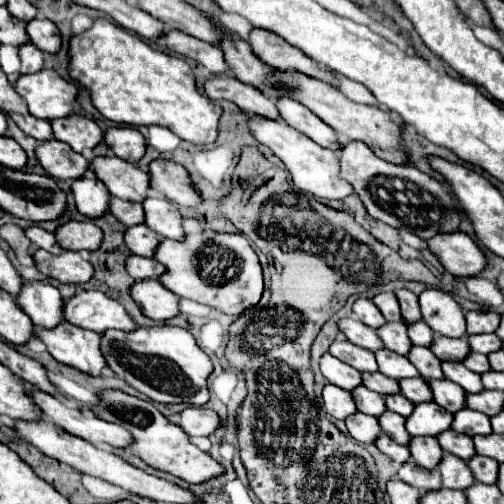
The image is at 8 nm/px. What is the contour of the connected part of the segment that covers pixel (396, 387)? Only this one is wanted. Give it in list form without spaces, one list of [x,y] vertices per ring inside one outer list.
[[[374,372],[374,374],[362,374],[362,384],[368,388],[368,390],[374,390],[378,392],[380,396],[390,396],[390,394],[400,394],[400,384],[398,380],[394,378],[388,378],[380,372]]]

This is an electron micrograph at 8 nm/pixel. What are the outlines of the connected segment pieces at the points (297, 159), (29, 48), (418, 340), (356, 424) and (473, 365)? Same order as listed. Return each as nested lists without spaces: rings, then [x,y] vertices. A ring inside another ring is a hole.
[[[252,116],[248,120],[248,126],[250,126],[250,132],[254,134],[254,138],[260,144],[266,144],[286,164],[296,188],[300,188],[302,192],[310,192],[316,198],[332,198],[332,200],[342,200],[354,192],[346,180],[338,178],[340,160],[338,160],[336,152],[318,146],[314,140],[310,140],[302,132],[288,126],[284,120],[274,122],[274,120],[268,120],[262,116]]]
[[[32,42],[20,46],[20,60],[22,60],[22,74],[32,74],[44,68],[44,52],[38,50]]]
[[[416,322],[414,326],[408,326],[408,334],[410,334],[410,340],[414,342],[414,346],[430,348],[434,342],[434,332],[424,322]]]
[[[352,414],[350,418],[346,418],[346,426],[348,432],[354,440],[362,442],[362,444],[374,444],[376,438],[382,434],[382,428],[378,424],[378,418],[374,416],[366,416],[366,414]]]
[[[476,352],[468,354],[468,358],[466,358],[462,364],[464,364],[466,368],[470,368],[472,372],[476,372],[476,374],[484,374],[484,372],[490,370],[488,356],[484,356],[484,354],[476,354]]]

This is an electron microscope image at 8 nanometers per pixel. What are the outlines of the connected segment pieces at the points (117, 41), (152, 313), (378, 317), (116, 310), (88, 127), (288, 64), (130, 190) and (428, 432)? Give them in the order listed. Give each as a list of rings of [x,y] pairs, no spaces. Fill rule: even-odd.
[[[98,18],[94,26],[70,40],[70,66],[68,72],[74,80],[78,80],[84,88],[92,92],[92,102],[98,112],[116,122],[126,126],[164,126],[170,128],[176,136],[190,144],[206,146],[212,144],[218,136],[218,120],[222,116],[222,108],[212,104],[212,100],[204,98],[196,88],[196,78],[188,62],[176,56],[168,56],[164,52],[152,50],[144,40],[130,34],[118,24],[112,24],[106,18]]]
[[[150,278],[150,282],[136,282],[132,294],[144,314],[156,322],[166,322],[180,314],[180,298],[164,288],[156,278]]]
[[[366,298],[356,300],[356,304],[354,304],[354,316],[360,322],[364,322],[366,326],[374,328],[374,330],[378,330],[378,328],[382,328],[386,324],[386,320],[382,318],[382,312],[374,306],[372,300],[366,300]]]
[[[78,290],[68,302],[64,310],[66,322],[104,334],[106,330],[136,330],[136,322],[124,310],[124,306],[116,300],[106,298],[106,294],[98,290]]]
[[[72,114],[70,118],[60,118],[58,122],[52,122],[52,130],[54,138],[66,142],[74,152],[92,150],[104,138],[100,126],[82,114]]]
[[[256,28],[250,32],[248,42],[254,48],[254,54],[258,54],[258,58],[262,58],[268,66],[272,66],[276,70],[300,72],[300,74],[306,74],[310,78],[318,78],[326,84],[332,84],[336,88],[340,86],[334,72],[320,68],[316,62],[312,64],[312,60],[302,50],[290,46],[286,40],[282,40],[274,32]]]
[[[104,156],[94,158],[92,168],[96,176],[106,184],[112,196],[130,200],[130,202],[144,202],[150,188],[150,176],[142,172],[138,166],[122,162],[118,156]]]
[[[424,402],[414,406],[414,414],[406,418],[406,430],[412,436],[438,436],[450,430],[454,414],[442,410],[436,402]]]

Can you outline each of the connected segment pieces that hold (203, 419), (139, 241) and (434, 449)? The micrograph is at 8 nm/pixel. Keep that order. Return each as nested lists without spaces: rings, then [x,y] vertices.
[[[190,406],[180,414],[180,426],[190,436],[210,436],[222,426],[222,418],[214,410]]]
[[[132,226],[126,230],[126,246],[136,256],[152,258],[160,242],[162,242],[162,236],[158,236],[156,232],[152,232],[146,226]]]
[[[412,438],[408,448],[412,452],[414,462],[418,462],[422,468],[428,470],[434,470],[444,456],[444,450],[440,448],[436,438]]]

